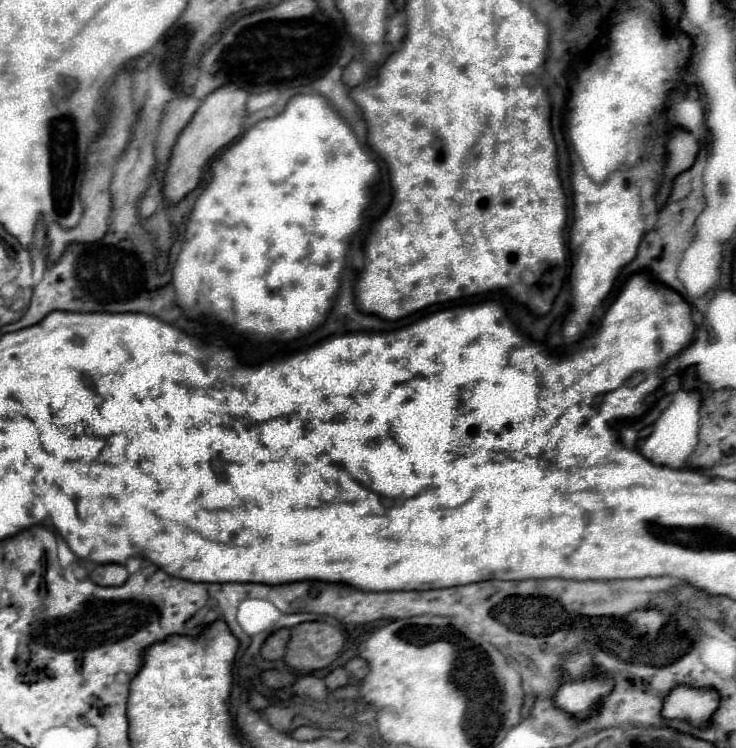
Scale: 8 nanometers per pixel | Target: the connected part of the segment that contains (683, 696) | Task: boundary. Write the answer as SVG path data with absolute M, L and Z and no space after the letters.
M686 684L676 686L664 700L664 718L688 720L694 726L704 726L710 722L714 710L718 708L718 692L710 688L690 688Z

